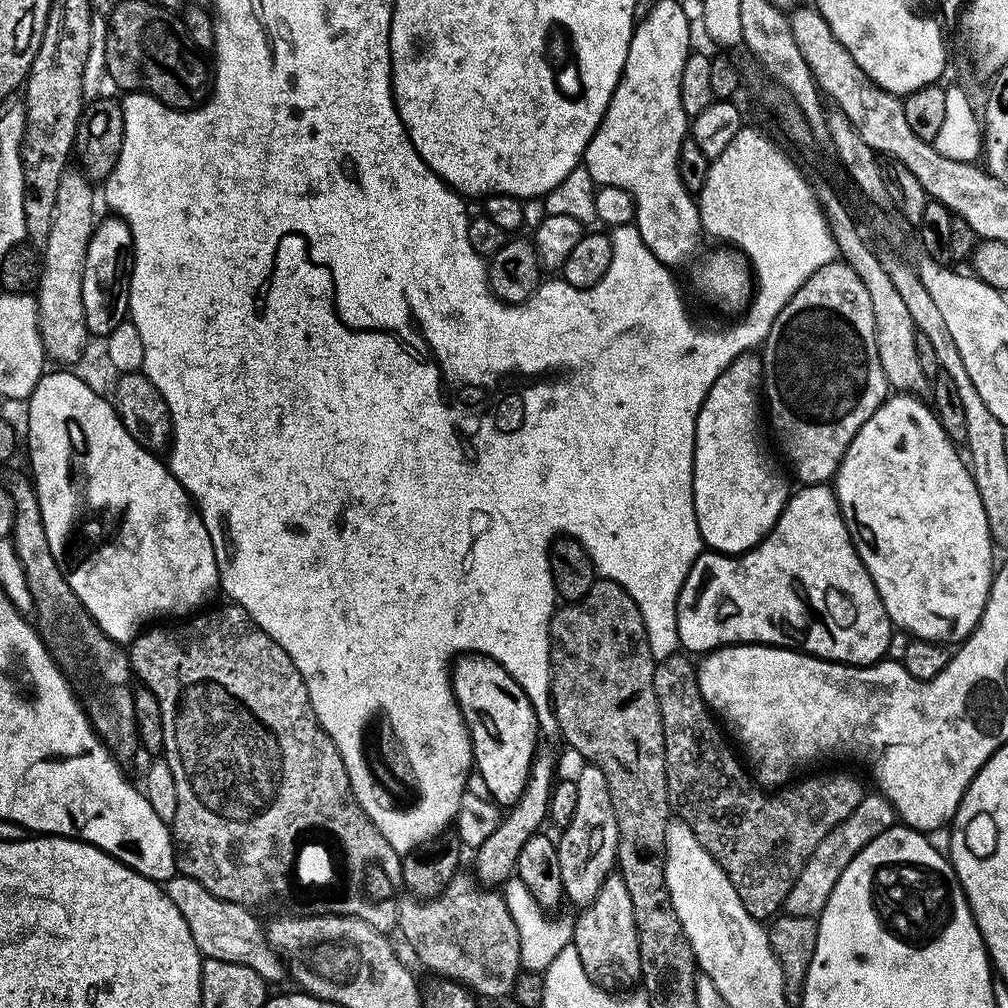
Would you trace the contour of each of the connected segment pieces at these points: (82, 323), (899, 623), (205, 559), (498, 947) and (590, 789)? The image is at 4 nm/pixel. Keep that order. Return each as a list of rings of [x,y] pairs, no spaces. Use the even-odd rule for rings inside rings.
[[[67,170],[61,175],[61,182],[58,185],[58,194],[54,205],[53,225],[50,226],[49,238],[46,239],[46,244],[42,249],[42,263],[40,265],[40,283],[36,285],[34,289],[34,295],[36,298],[36,313],[40,315],[40,342],[44,350],[45,357],[49,361],[57,360],[57,365],[60,366],[73,366],[82,354],[83,347],[86,346],[87,340],[90,337],[88,327],[86,326],[86,318],[84,317],[84,311],[82,310],[82,274],[84,273],[84,267],[86,266],[86,246],[90,246],[90,238],[98,223],[98,215],[96,216],[96,200],[98,204],[98,196],[92,193],[93,185],[88,179],[84,177],[84,173],[79,170]]]
[[[892,394],[887,400],[880,403],[878,410],[874,410],[874,414],[870,414],[870,418],[864,423],[862,430],[858,430],[858,434],[854,434],[854,442],[850,442],[836,471],[834,491],[840,513],[844,515],[844,521],[848,527],[848,533],[852,536],[856,552],[862,558],[893,625],[897,629],[903,630],[909,637],[918,640],[933,640],[936,644],[945,646],[956,646],[967,640],[968,635],[980,624],[988,595],[992,589],[994,545],[990,526],[986,522],[986,510],[982,506],[982,498],[978,498],[978,486],[974,486],[974,478],[965,457],[961,453],[960,456],[956,453],[959,452],[957,445],[952,443],[946,430],[942,430],[935,412],[925,401],[923,404],[920,400],[923,399],[916,394]]]
[[[72,370],[56,371],[60,372],[45,371],[38,386],[34,386],[31,396],[26,401],[26,407],[28,407],[28,460],[32,463],[30,479],[36,489],[38,506],[42,510],[46,542],[50,542],[50,554],[54,554],[54,562],[58,562],[70,590],[84,607],[84,611],[87,612],[93,625],[115,644],[127,646],[140,635],[142,626],[155,621],[152,620],[155,616],[164,616],[169,612],[172,618],[180,618],[185,614],[195,613],[201,607],[199,604],[203,600],[210,599],[215,592],[218,592],[220,575],[218,574],[218,562],[214,558],[214,542],[210,542],[210,534],[196,510],[196,505],[192,503],[192,497],[172,477],[167,463],[157,453],[150,452],[138,442],[134,442],[132,435],[124,429],[124,423],[116,413],[111,399],[96,396],[85,382],[75,376]]]
[[[457,874],[448,884],[442,896],[428,899],[407,898],[401,899],[398,904],[398,932],[408,939],[410,947],[416,951],[416,956],[440,978],[454,980],[463,984],[477,997],[483,996],[508,996],[513,991],[516,977],[522,972],[522,957],[520,955],[520,939],[518,930],[514,926],[514,918],[510,918],[510,910],[504,905],[503,899],[496,898],[492,904],[492,913],[489,914],[488,924],[485,928],[471,928],[464,924],[476,895],[482,891],[481,885],[471,875]]]
[[[585,763],[584,769],[574,776],[578,786],[578,806],[574,810],[574,818],[558,837],[558,866],[561,867],[561,882],[564,887],[563,895],[567,903],[587,906],[592,903],[592,899],[598,894],[598,890],[606,882],[606,878],[613,875],[617,867],[616,851],[618,850],[618,822],[614,818],[614,802],[610,802],[610,786],[606,786],[606,774],[598,770],[598,766]]]

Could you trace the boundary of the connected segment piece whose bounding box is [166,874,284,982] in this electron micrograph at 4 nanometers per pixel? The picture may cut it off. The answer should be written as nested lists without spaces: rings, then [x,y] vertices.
[[[177,874],[167,881],[166,891],[172,903],[177,906],[183,918],[185,918],[191,937],[194,938],[194,942],[203,957],[212,960],[234,961],[240,965],[250,966],[266,982],[273,982],[272,980],[278,980],[281,976],[283,978],[284,964],[281,957],[273,951],[271,944],[267,941],[267,935],[262,924],[260,928],[259,922],[252,916],[254,914],[244,905],[218,899],[217,896],[206,891],[197,880],[181,874]]]

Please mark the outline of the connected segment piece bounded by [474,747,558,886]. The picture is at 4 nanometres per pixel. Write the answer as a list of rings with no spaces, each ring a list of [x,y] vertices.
[[[541,747],[532,759],[532,769],[518,802],[507,809],[506,815],[494,834],[490,835],[480,848],[475,849],[476,872],[474,871],[474,876],[481,885],[503,885],[515,873],[518,854],[521,853],[522,846],[526,845],[532,835],[539,833],[544,828],[543,824],[546,824],[548,820],[548,803],[552,797],[552,786],[557,776],[556,760],[552,757],[551,750]]]

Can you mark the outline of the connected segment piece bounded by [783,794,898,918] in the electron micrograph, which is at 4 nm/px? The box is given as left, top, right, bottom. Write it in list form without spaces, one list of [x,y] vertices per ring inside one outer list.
[[[879,794],[864,795],[862,802],[854,810],[854,814],[850,814],[850,818],[838,822],[838,826],[834,826],[834,830],[830,830],[830,834],[826,834],[826,838],[822,838],[822,842],[818,842],[814,854],[810,854],[806,866],[802,866],[802,874],[794,882],[790,894],[784,900],[783,911],[789,916],[819,917],[842,874],[842,870],[846,870],[849,862],[871,840],[878,838],[878,834],[893,827],[897,820],[896,809],[888,799]]]

